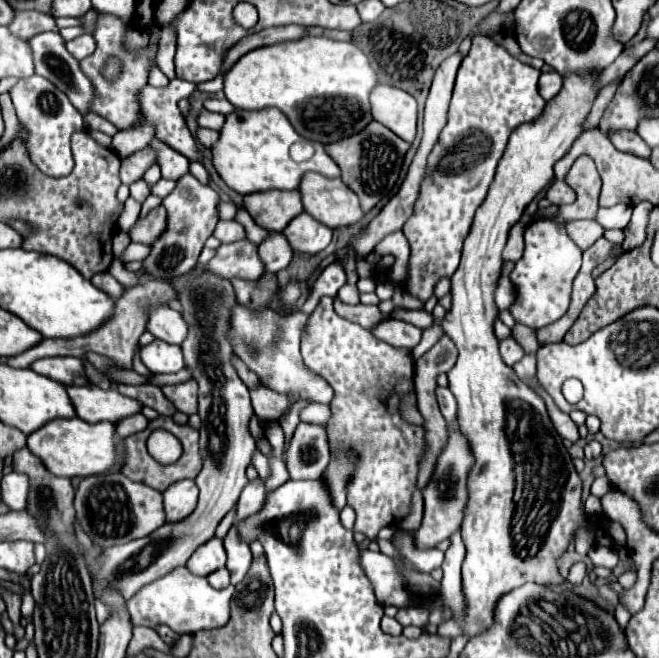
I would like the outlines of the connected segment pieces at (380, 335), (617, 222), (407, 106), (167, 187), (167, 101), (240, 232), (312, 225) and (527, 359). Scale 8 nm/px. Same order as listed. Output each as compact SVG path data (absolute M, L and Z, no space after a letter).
M394 318L378 322L378 326L374 326L370 332L378 340L392 344L394 348L414 348L422 336L420 328L416 328L408 322L402 322L402 320L394 320Z
M616 204L610 208L600 208L596 222L606 228L626 228L632 216L632 206Z
M378 84L370 92L372 118L390 128L396 136L412 142L416 136L416 100L400 88Z
M160 178L154 186L152 186L152 194L156 194L156 196L160 196L160 198L164 198L164 196L168 196L172 190L174 190L174 186L176 186L176 182L174 180L164 180L164 178Z
M174 78L174 80L170 80L168 86L164 86L164 88L144 86L144 88L138 92L142 122L152 124L152 126L156 128L156 138L162 140L162 142L166 142L168 146L172 146L176 152L184 154L188 160L198 160L198 158L200 158L200 152L198 152L198 148L196 148L196 142L194 142L192 134L190 134L188 128L186 128L184 116L182 116L182 112L180 112L180 108L178 108L178 100L188 98L194 90L196 90L196 84L186 82L186 80L180 80L180 78Z
M220 220L214 230L214 236L222 244L230 244L230 242L238 242L238 240L246 238L246 232L244 232L244 226L238 224L236 220Z
M306 212L298 214L282 234L298 254L318 254L332 240L332 230Z
M534 354L524 356L524 358L514 366L514 372L518 374L518 378L520 378L522 382L532 380L532 378L536 376L536 356L534 356Z

